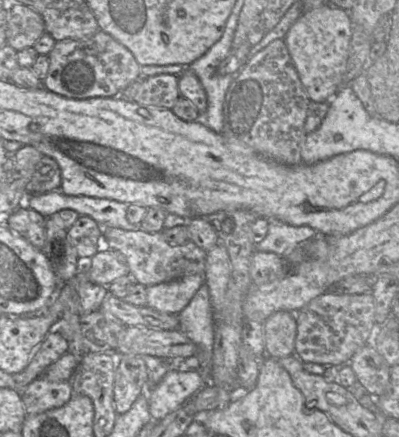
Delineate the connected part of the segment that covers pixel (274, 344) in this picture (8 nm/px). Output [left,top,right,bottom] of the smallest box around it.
[263,312,297,359]

